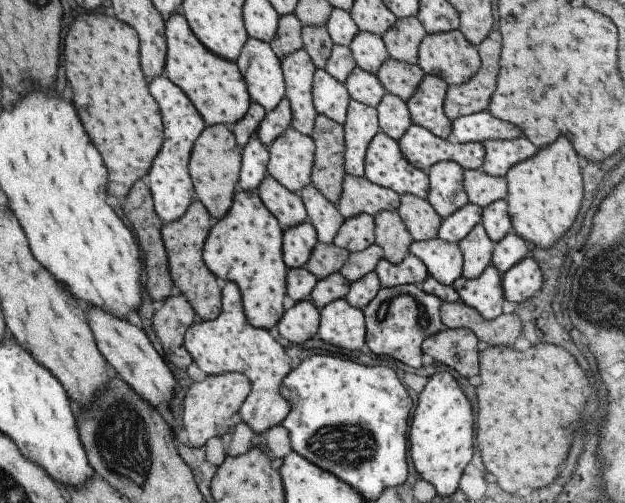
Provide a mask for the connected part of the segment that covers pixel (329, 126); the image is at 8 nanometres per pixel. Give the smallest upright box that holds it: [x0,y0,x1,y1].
[311,114,346,206]

